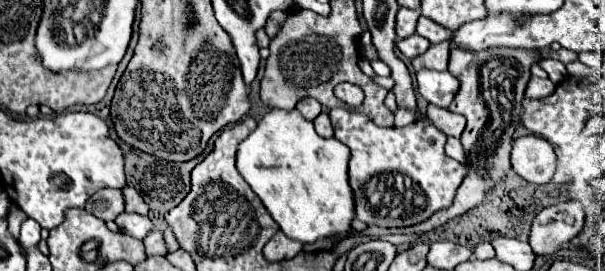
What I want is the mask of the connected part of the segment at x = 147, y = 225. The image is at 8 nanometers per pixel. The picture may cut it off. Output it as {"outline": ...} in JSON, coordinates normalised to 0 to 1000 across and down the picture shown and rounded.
{"outline":[[[202,786],[192,801],[192,830],[215,875],[238,882],[251,845],[251,815],[241,793],[218,793],[218,786]]]}

